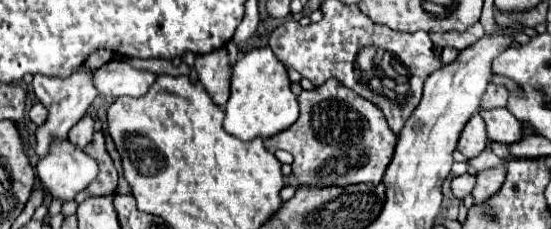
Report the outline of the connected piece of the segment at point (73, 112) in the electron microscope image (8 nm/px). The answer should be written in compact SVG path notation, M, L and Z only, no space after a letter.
M84 64L78 66L70 76L66 78L58 78L58 76L42 76L36 74L32 80L32 88L36 98L48 108L48 120L42 124L42 128L38 128L36 132L36 154L42 158L46 156L52 138L66 138L70 128L86 114L88 106L94 102L94 98L98 96L98 90L94 86L94 70L86 70Z

